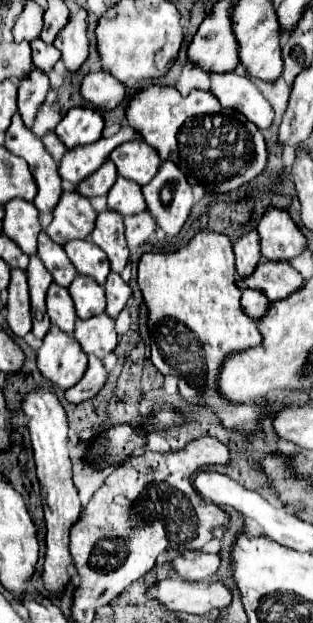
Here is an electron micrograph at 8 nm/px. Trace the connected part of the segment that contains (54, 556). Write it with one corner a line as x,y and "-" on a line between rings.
33,388
31,392
25,394
21,400
21,408
25,416
29,418
27,428
31,436
31,446
33,446
33,458
37,466
37,480
41,484
41,500
43,500
43,510
45,510
45,526
47,526
47,536
45,536
45,572
43,572
43,582
45,588
59,594
63,592
69,572
67,566
71,566
71,554
69,554
69,530
77,522
81,514
81,504
77,496
77,488
71,480
71,458
67,450
67,416
57,400
55,392
47,388

